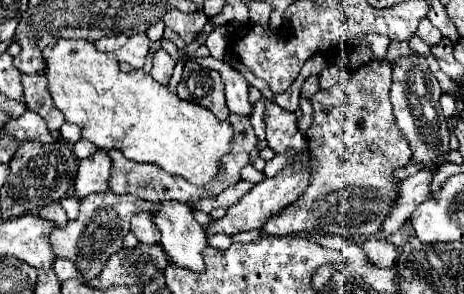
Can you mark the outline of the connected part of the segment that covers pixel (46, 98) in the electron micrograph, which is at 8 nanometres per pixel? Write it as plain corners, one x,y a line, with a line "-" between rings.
36,72
36,74
22,74
22,84
24,84
24,98
28,110
40,114
50,130
60,130
64,124
62,112
54,106
50,92
48,92
48,74

